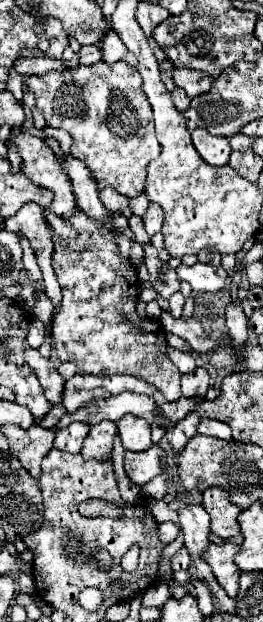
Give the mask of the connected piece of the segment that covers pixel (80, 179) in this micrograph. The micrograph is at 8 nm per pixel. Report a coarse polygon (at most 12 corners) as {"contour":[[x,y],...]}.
{"contour":[[72,156],[60,162],[72,182],[76,204],[102,222],[102,206],[86,164]]}

